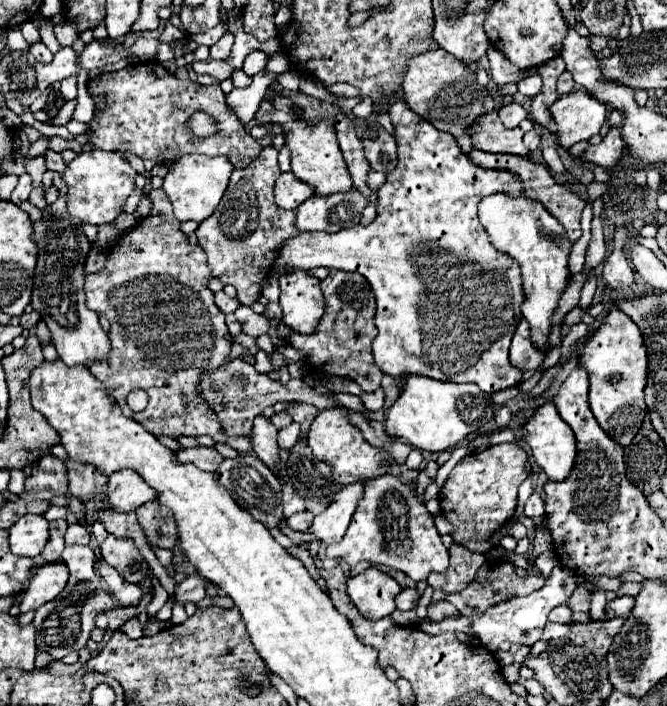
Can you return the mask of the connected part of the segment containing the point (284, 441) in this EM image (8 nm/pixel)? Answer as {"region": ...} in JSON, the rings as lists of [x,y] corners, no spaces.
{"region":[[[291,423],[283,429],[279,429],[279,435],[277,435],[277,443],[281,449],[291,449],[299,439],[299,425],[297,423]]]}

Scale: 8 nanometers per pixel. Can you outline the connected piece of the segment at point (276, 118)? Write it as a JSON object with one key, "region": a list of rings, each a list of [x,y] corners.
{"region":[[[285,97],[285,103],[281,107],[277,107],[273,103],[273,99],[263,99],[257,115],[255,115],[255,123],[259,125],[259,121],[263,125],[269,123],[279,123],[283,127],[283,135],[285,135],[285,145],[291,151],[291,171],[297,179],[309,183],[315,187],[315,195],[331,195],[331,193],[343,193],[349,191],[353,187],[351,183],[351,175],[347,171],[343,153],[337,145],[337,137],[335,137],[335,129],[327,119],[321,119],[319,123],[305,123],[301,119],[293,117],[293,103],[291,99]]]}

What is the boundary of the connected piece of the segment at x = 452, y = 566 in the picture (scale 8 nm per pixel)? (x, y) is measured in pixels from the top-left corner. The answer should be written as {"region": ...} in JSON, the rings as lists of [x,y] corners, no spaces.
{"region":[[[453,543],[449,547],[449,567],[443,573],[431,573],[427,583],[433,589],[443,589],[447,593],[457,593],[473,581],[477,569],[487,561],[483,553],[471,553],[465,545]]]}

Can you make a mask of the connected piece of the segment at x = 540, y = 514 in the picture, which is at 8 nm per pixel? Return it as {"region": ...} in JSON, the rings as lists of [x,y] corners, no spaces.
{"region":[[[535,491],[535,493],[529,497],[529,501],[525,503],[523,513],[525,513],[529,519],[533,519],[533,523],[535,523],[537,527],[541,525],[543,517],[545,517],[545,505],[543,505],[543,499],[539,497],[537,491]]]}

